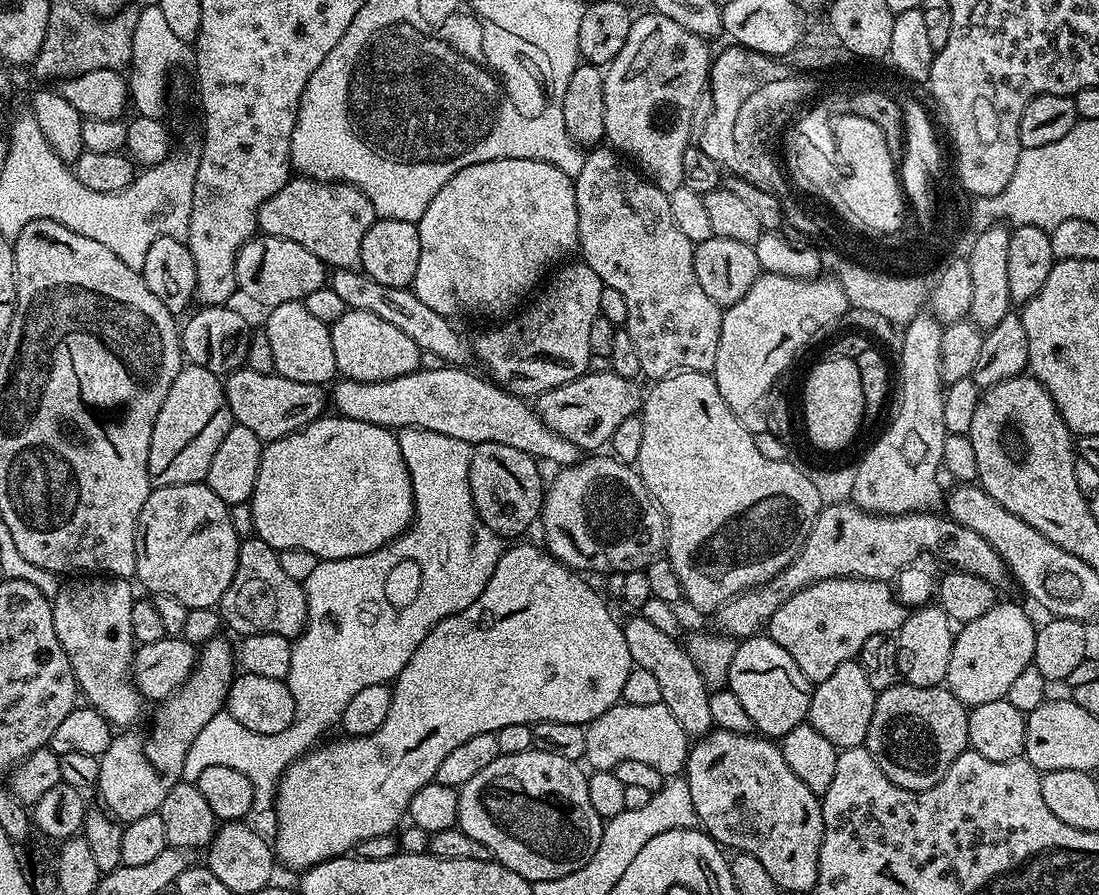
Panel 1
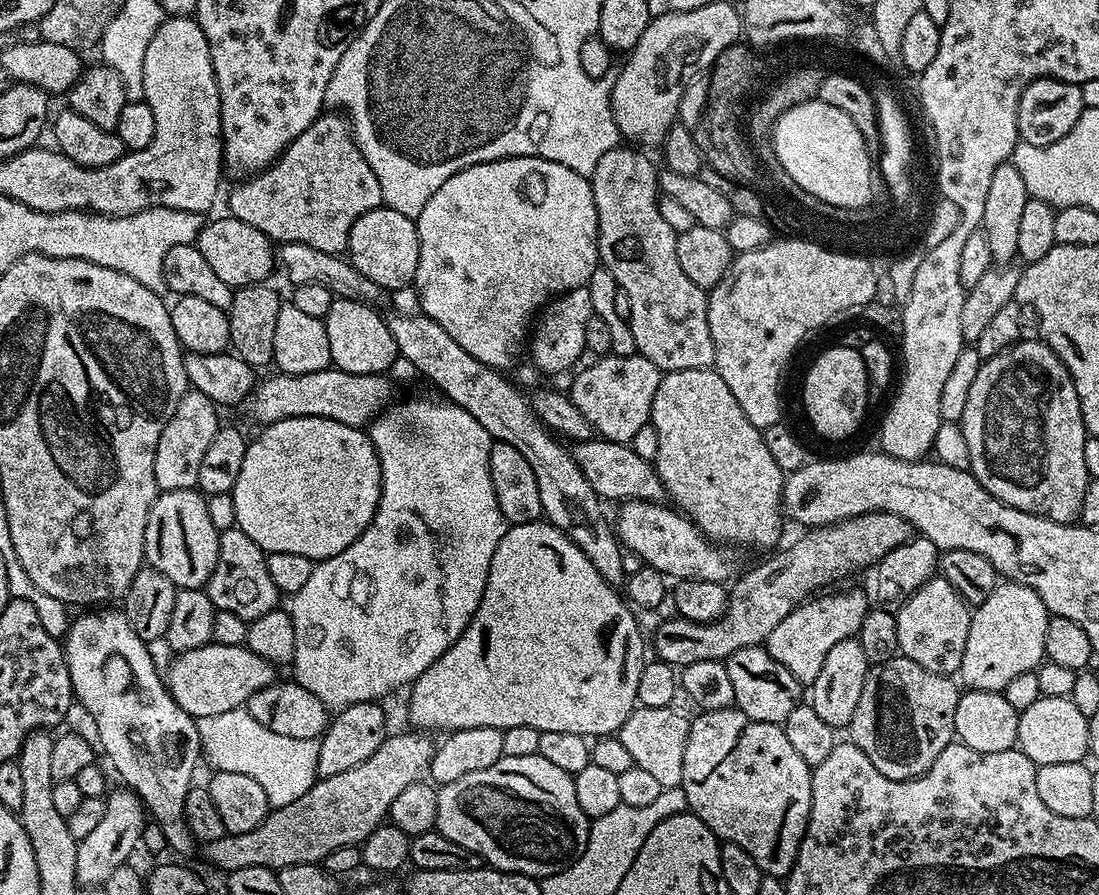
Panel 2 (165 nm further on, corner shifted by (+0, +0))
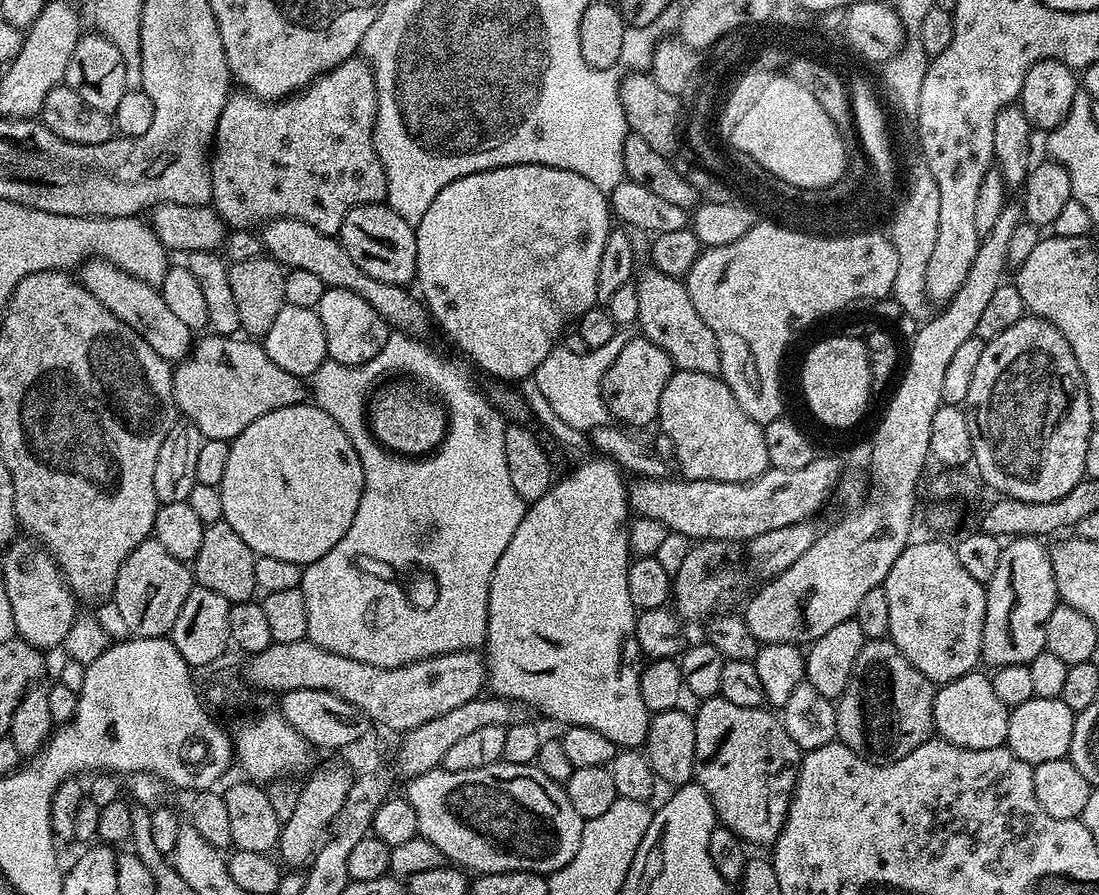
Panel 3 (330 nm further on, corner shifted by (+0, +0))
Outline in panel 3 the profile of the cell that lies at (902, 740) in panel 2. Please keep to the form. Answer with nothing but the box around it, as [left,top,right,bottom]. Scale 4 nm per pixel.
[836,639,937,764]

